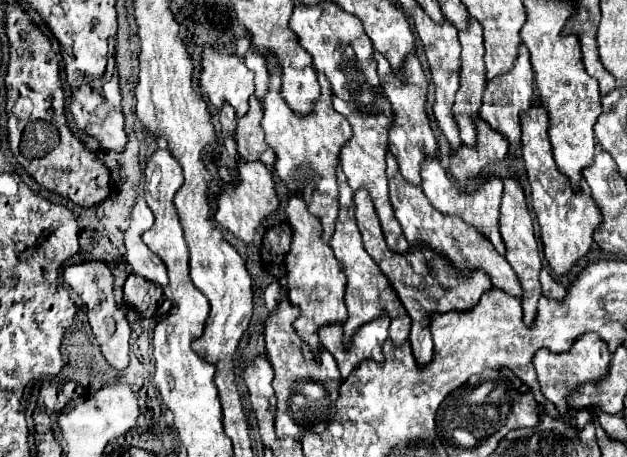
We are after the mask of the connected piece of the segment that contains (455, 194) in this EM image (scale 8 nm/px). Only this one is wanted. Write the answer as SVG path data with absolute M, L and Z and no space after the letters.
M428 160L424 166L422 166L422 190L426 194L426 198L430 200L430 204L434 204L434 208L438 212L444 212L444 214L450 214L450 216L460 216L466 224L474 226L480 234L484 234L492 244L494 248L504 256L506 254L506 248L504 248L504 242L500 238L500 232L498 232L498 218L500 218L500 200L502 200L502 180L500 178L490 178L486 180L482 186L478 188L470 188L466 192L462 192L464 188L456 186L452 180L448 180L444 168L440 166L438 160Z

